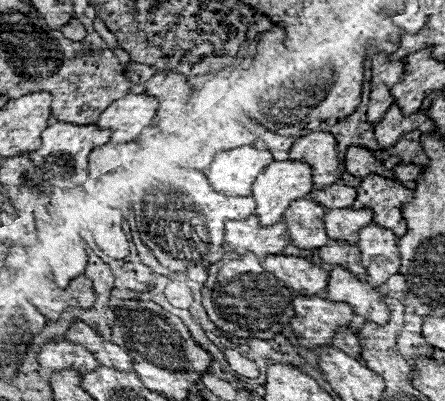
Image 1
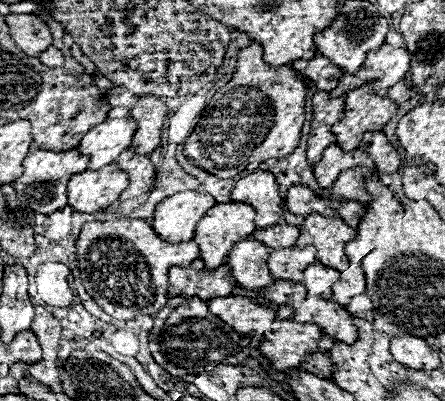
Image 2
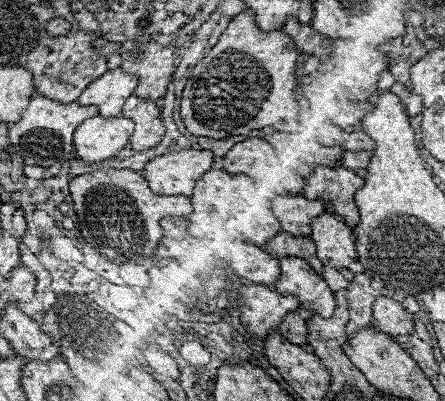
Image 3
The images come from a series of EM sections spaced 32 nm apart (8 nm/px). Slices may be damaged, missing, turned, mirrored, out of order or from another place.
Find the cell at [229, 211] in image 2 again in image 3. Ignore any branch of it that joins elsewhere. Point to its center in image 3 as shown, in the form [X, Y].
[218, 193]

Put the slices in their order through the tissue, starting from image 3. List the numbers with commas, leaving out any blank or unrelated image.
3, 1, 2

